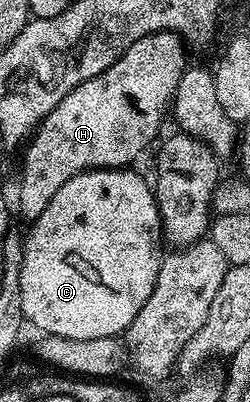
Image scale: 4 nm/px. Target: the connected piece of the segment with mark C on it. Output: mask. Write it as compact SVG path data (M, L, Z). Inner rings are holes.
M122 168L119 170L85 170L76 174L43 208L38 218L32 219L29 235L24 235L23 262L19 272L19 292L23 300L21 309L24 321L41 329L42 335L54 334L55 336L67 336L67 340L99 340L100 338L117 338L128 330L131 320L139 316L139 308L147 304L147 296L151 296L151 288L155 288L155 280L159 276L161 259L163 257L163 237L161 231L160 212L154 198L154 187L141 174L136 174L136 169Z

